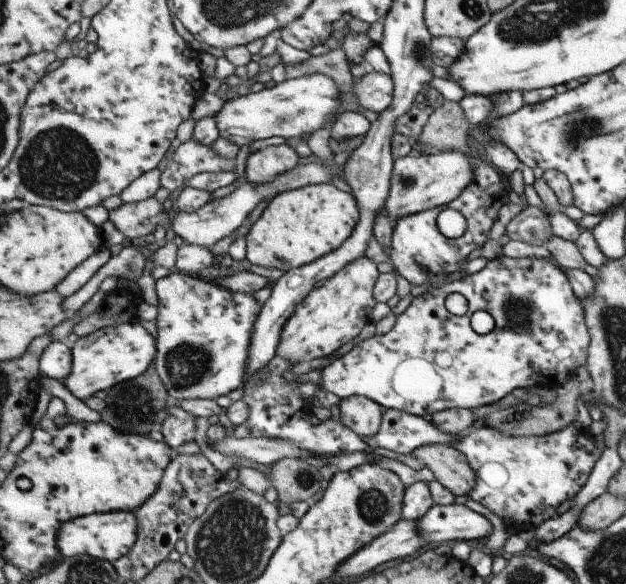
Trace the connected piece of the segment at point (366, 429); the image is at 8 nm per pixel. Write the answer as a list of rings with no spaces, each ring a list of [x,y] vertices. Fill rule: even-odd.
[[[364,396],[346,398],[336,412],[341,423],[361,438],[373,437],[379,433],[383,413],[385,410],[381,404]]]

